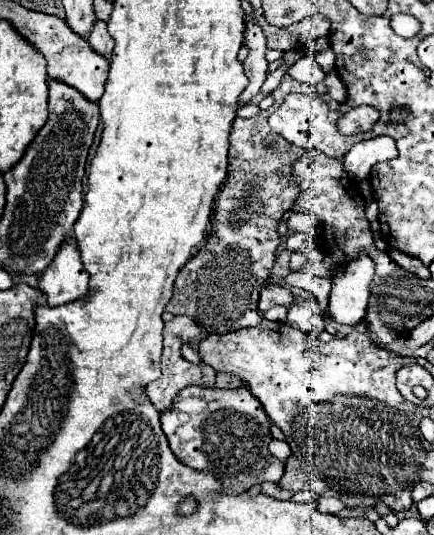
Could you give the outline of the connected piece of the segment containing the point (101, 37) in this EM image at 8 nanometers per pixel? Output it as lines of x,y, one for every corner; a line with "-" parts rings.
96,21
90,37
88,37
88,45
102,57
110,59
112,49
114,49
114,39
108,35
106,31
106,23
104,21

